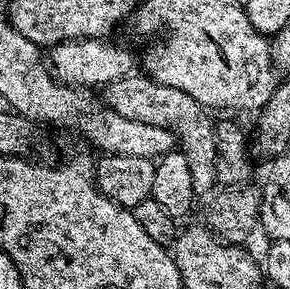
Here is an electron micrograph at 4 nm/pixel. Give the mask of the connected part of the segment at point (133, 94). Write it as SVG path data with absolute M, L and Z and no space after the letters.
M131 74L119 79L116 83L109 84L107 95L104 101L107 106L114 108L116 113L121 113L122 117L128 117L130 120L145 122L146 125L159 125L164 129L170 129L176 136L177 144L186 162L189 164L190 177L193 178L193 188L198 197L204 197L211 194L216 187L216 153L217 141L215 126L213 120L210 121L209 112L198 103L194 97L182 91L182 89L171 88L170 85L162 85L149 78L147 75Z

